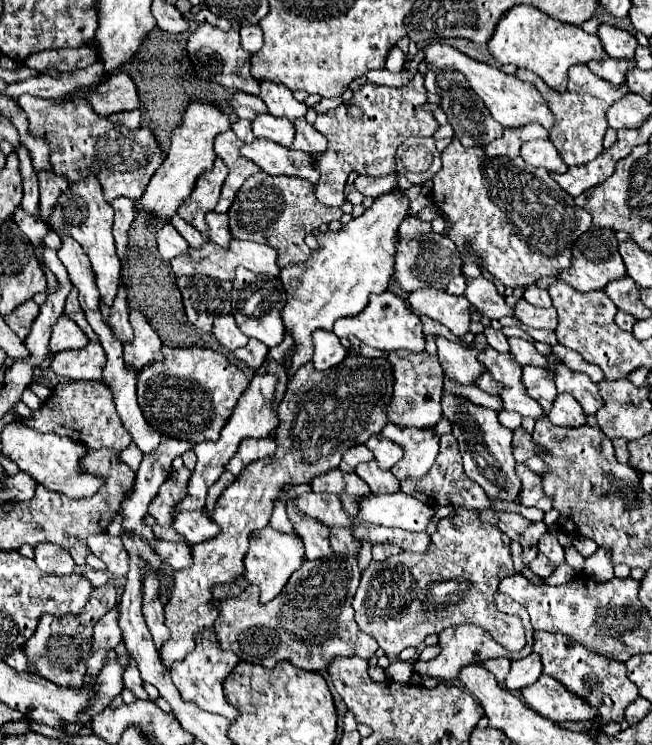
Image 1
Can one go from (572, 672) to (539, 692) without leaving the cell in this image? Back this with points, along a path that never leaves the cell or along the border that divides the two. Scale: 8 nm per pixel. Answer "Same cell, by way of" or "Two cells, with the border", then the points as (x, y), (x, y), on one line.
Two cells, with the border (543, 673), (553, 676), (553, 678), (562, 682), (573, 694), (584, 698), (587, 702), (591, 703), (591, 706), (597, 708), (599, 715), (596, 719)

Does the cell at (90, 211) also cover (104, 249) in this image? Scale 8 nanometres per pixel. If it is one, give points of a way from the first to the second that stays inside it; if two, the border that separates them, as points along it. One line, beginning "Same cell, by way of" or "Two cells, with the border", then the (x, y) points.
Same cell, by way of (99, 229)

